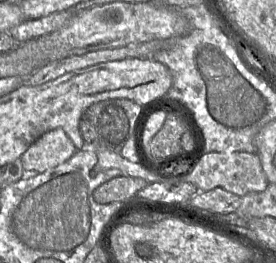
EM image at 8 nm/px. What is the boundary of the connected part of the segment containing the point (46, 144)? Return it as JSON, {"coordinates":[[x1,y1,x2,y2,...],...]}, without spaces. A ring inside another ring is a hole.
{"coordinates":[[62,128,36,139,20,157,26,174,38,174,69,160,78,149]]}

